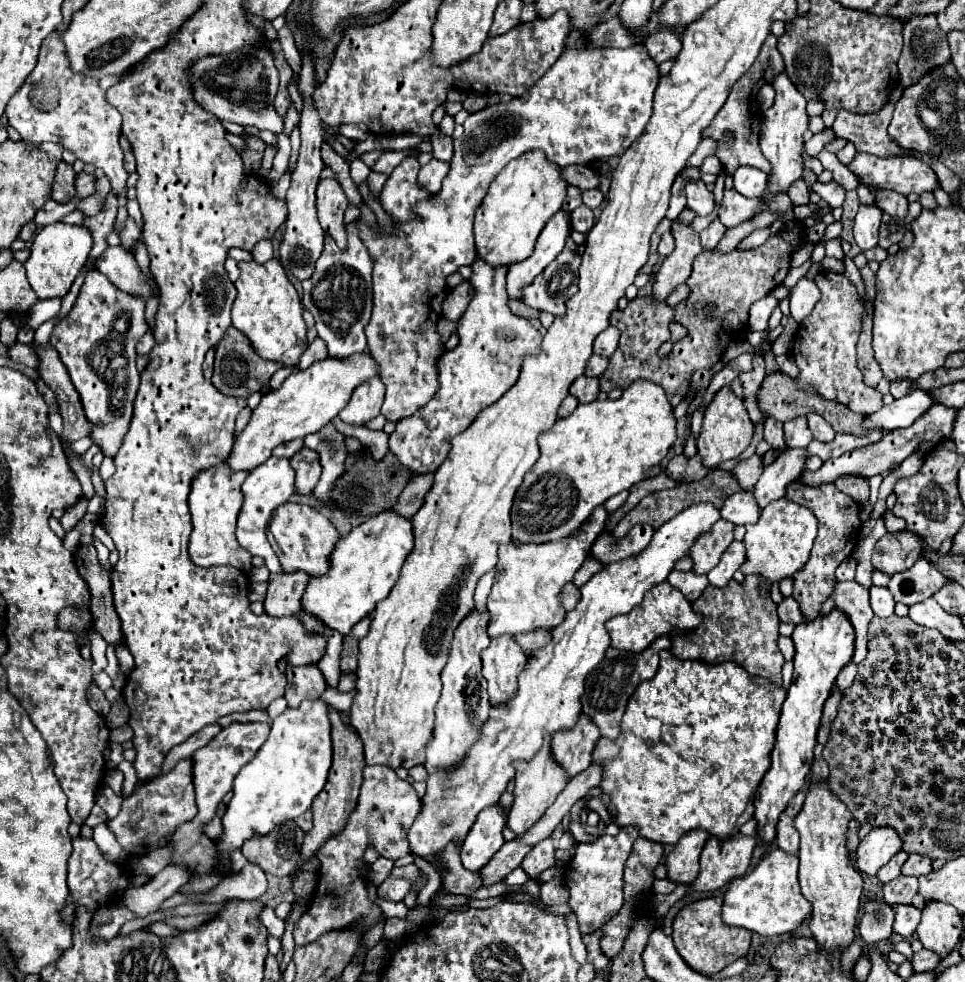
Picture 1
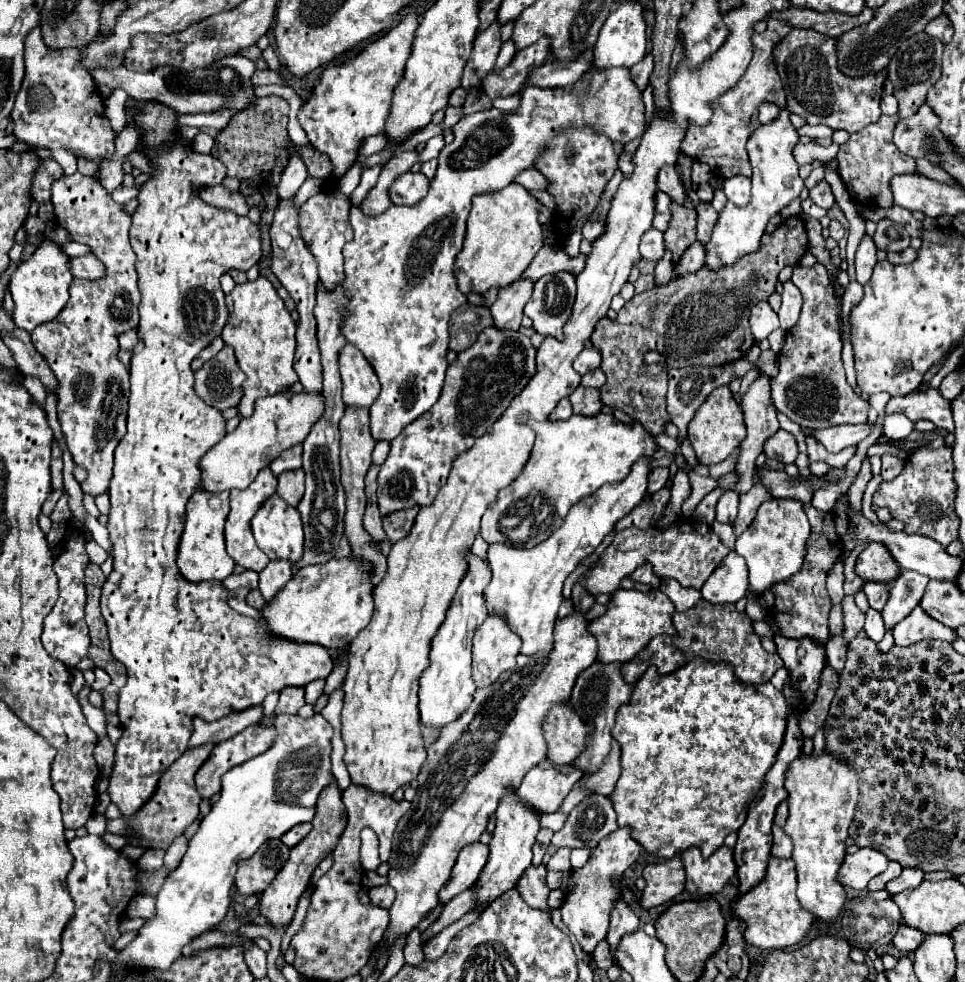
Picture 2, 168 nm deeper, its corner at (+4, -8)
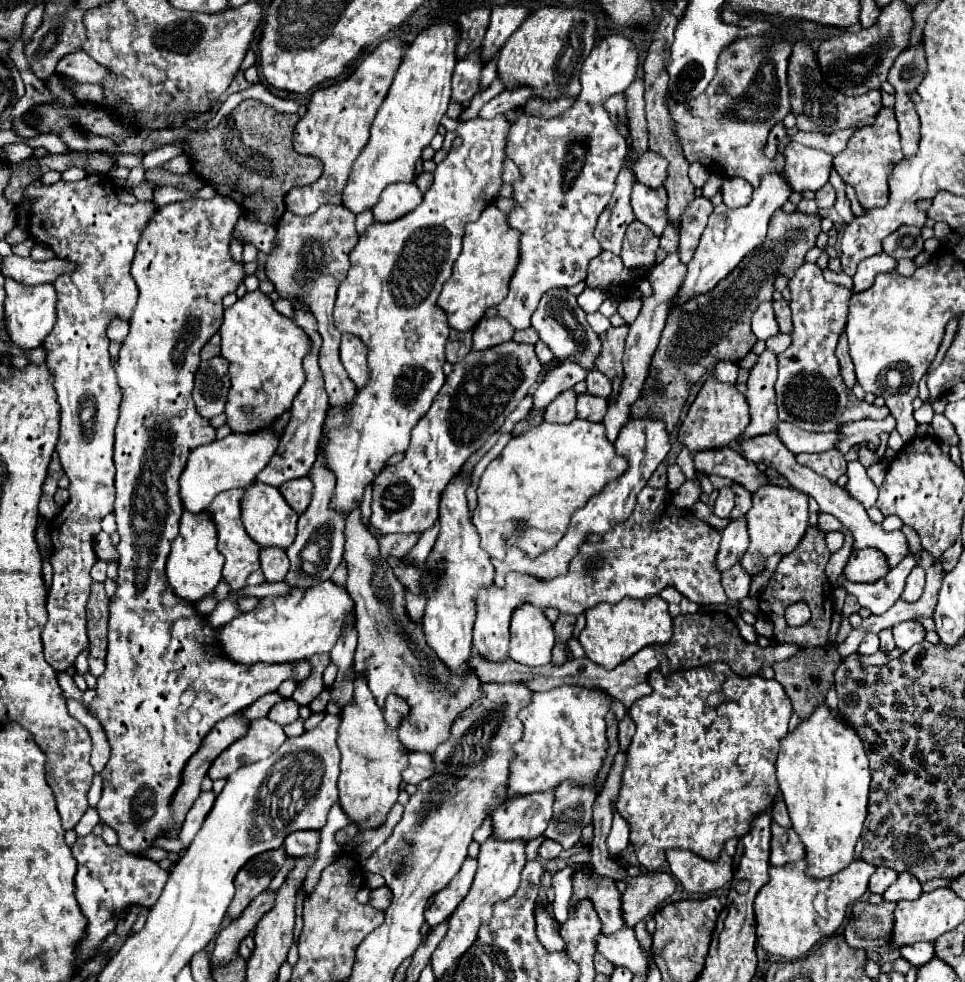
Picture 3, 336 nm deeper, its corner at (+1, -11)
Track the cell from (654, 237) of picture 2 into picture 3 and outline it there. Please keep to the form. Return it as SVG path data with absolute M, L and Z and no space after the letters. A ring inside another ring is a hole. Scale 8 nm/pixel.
M634 220L624 236L622 246L622 262L626 268L652 268L656 262L656 250L660 246L660 238L654 232Z

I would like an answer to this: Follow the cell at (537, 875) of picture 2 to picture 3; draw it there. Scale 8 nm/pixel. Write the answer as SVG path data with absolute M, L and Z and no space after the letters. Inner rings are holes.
M538 904L534 910L536 916L536 930L538 930L538 940L546 946L546 950L566 950L566 944L558 932L558 922L554 916L546 910L544 904Z

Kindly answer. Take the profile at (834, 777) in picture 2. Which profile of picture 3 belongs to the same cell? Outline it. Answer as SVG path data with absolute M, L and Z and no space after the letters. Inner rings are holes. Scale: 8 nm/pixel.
M820 704L808 720L800 722L798 728L780 742L776 776L778 776L778 786L782 790L784 802L790 812L792 828L796 830L796 834L800 836L806 848L808 878L820 880L846 868L854 860L854 846L856 846L856 840L860 838L862 824L866 820L868 788L870 788L868 758L864 752L864 744L856 736L856 732L842 718L832 718L828 706Z

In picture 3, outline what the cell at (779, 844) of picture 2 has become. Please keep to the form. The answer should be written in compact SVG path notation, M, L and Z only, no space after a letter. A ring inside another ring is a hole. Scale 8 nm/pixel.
M772 822L770 844L772 844L772 852L770 852L772 866L784 866L788 862L804 858L804 846L792 828L782 828L776 822Z

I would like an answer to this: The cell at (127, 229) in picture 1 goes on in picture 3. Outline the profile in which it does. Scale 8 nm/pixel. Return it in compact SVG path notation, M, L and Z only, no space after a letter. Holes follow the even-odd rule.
M90 174L80 182L56 182L52 186L42 186L34 182L26 188L24 198L32 198L32 214L30 214L30 236L38 242L50 246L58 258L66 258L76 262L80 268L74 274L62 274L54 286L58 292L58 322L52 332L44 340L46 348L46 366L54 376L54 388L58 394L58 404L62 408L60 416L60 440L56 452L60 456L62 468L70 478L70 500L62 508L62 512L50 522L50 538L52 538L52 566L54 580L48 590L48 622L42 630L44 656L46 662L56 672L66 672L74 666L80 652L88 648L86 634L86 602L90 594L90 570L98 560L94 554L94 536L100 532L102 518L112 512L114 506L114 430L120 414L120 384L116 380L114 362L110 358L110 338L106 336L108 322L120 318L130 320L134 306L138 302L138 288L130 276L130 264L134 260L136 244L140 240L142 228L148 224L152 214L156 212L154 202L136 202L132 206L122 204L114 192L112 178L106 174Z

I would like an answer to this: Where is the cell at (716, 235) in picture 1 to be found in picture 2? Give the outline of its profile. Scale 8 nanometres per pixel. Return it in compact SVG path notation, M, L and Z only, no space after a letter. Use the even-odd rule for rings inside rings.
M693 243L691 247L685 249L685 253L679 257L679 261L673 267L673 275L681 277L687 273L695 273L701 269L701 265L705 263L705 247Z

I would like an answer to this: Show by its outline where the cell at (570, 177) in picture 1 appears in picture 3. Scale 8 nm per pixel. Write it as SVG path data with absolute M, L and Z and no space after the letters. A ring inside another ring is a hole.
M504 160L504 174L502 174L502 178L508 184L520 180L520 170L516 168L516 164L512 164L512 160Z

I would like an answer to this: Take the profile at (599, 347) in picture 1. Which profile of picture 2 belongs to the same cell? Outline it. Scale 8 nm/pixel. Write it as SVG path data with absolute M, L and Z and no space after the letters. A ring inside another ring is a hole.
M587 349L587 351L581 351L579 357L573 361L573 369L579 373L579 375L585 375L593 369L599 367L599 359L601 359L601 353L597 353L597 349Z

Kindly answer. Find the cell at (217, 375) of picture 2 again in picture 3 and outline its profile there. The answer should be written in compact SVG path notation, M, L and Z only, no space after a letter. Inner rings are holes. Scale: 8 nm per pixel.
M214 356L200 364L194 384L194 402L204 418L214 418L224 412L228 400L228 360Z

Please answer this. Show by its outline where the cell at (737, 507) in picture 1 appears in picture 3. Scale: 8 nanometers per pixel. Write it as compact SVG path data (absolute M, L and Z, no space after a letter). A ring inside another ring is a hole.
M722 488L714 502L714 514L718 518L730 518L732 508L734 508L734 494L730 488Z

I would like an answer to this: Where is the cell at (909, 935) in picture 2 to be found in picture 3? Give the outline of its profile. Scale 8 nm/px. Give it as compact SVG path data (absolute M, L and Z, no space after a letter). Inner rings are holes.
M930 942L908 944L908 946L900 948L900 956L904 960L908 960L910 964L914 964L914 966L922 966L934 956L934 944L930 944Z

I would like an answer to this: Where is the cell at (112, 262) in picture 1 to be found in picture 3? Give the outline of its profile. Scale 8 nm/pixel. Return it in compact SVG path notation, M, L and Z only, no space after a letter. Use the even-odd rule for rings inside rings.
M8 256L2 260L2 274L10 276L22 284L44 284L54 282L60 274L74 272L76 264L72 260L60 260L52 258L46 262L36 262L32 258L20 258L20 256Z

